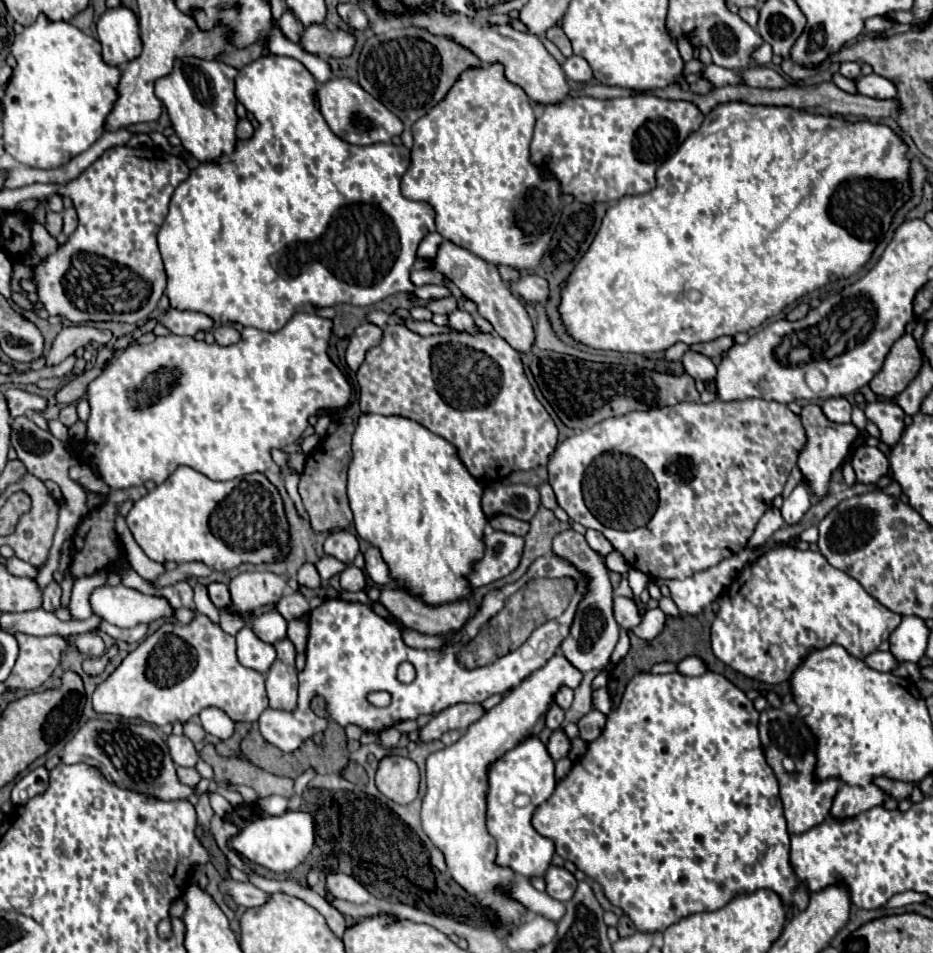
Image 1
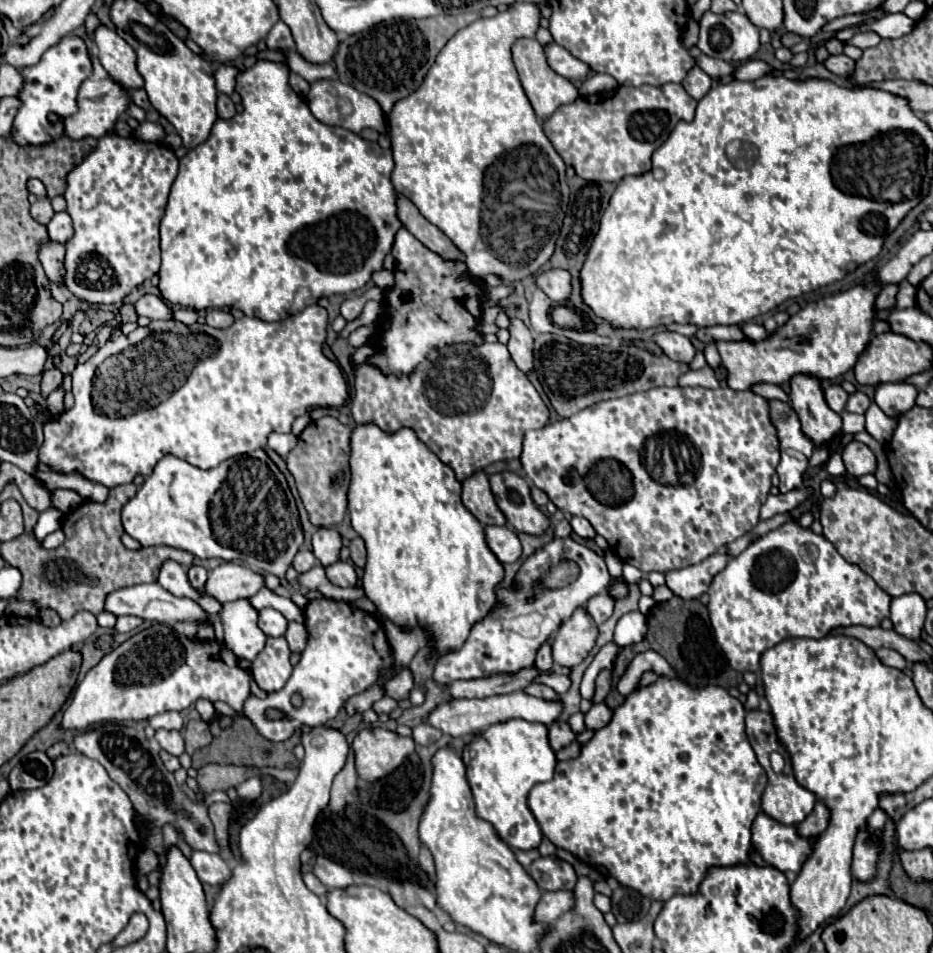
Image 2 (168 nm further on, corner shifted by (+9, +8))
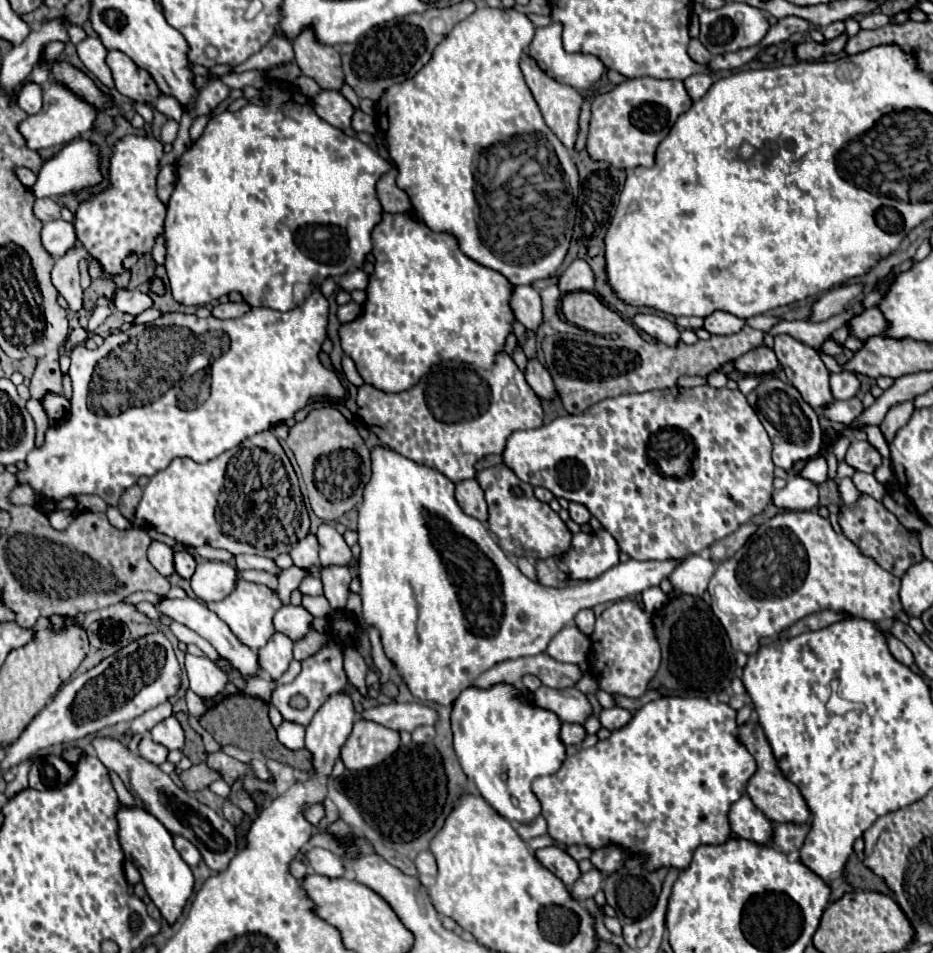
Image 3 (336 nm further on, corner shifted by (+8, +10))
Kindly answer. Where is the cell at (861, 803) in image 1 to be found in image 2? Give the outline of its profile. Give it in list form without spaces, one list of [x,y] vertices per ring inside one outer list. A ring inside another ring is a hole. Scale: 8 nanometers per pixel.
[[[817,801],[813,813],[805,821],[795,825],[795,829],[797,829],[799,837],[817,837],[825,831],[827,823],[829,823],[829,811],[821,801]]]

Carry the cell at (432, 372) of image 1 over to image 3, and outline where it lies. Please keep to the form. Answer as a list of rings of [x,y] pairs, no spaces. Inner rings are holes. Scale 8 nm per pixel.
[[[500,351],[496,355],[496,361],[490,369],[468,369],[468,365],[460,361],[450,361],[450,369],[444,373],[426,373],[412,389],[402,393],[382,393],[374,389],[372,385],[362,385],[358,389],[358,411],[356,417],[364,427],[376,433],[376,437],[388,445],[390,449],[398,451],[400,455],[434,467],[446,477],[450,477],[454,483],[476,477],[474,465],[492,453],[504,453],[508,437],[518,429],[536,429],[542,425],[544,409],[540,397],[532,391],[532,387],[526,383],[524,373],[518,369],[514,359]]]

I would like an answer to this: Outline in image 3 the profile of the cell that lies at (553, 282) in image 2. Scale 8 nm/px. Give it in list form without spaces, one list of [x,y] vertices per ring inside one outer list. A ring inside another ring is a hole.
[[[584,259],[572,261],[570,267],[558,279],[558,289],[562,295],[572,291],[590,291],[592,287],[594,287],[594,275]]]

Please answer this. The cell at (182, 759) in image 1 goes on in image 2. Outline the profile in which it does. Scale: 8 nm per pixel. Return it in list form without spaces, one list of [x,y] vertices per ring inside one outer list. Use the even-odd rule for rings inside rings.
[[[157,729],[155,731],[155,739],[161,745],[161,749],[165,749],[171,755],[181,755],[185,751],[183,747],[183,735],[179,731],[167,731],[167,729]]]

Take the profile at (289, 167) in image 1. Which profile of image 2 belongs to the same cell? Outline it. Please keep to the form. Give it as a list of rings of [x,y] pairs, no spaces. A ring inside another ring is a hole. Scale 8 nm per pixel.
[[[257,61],[251,69],[245,69],[239,73],[235,91],[243,97],[243,111],[227,121],[217,119],[211,129],[209,139],[197,145],[195,149],[191,149],[179,161],[179,173],[173,181],[165,217],[161,221],[161,251],[163,251],[163,267],[159,269],[161,297],[169,303],[191,307],[197,311],[233,307],[233,309],[241,309],[249,317],[259,317],[263,321],[279,321],[289,315],[293,295],[299,287],[309,287],[313,301],[317,301],[319,297],[351,293],[351,291],[361,289],[365,283],[369,283],[371,273],[383,267],[383,259],[391,251],[393,237],[397,229],[401,229],[401,223],[397,219],[397,207],[395,207],[395,189],[389,179],[393,171],[391,151],[381,149],[375,141],[361,139],[357,133],[351,133],[341,127],[323,125],[319,119],[315,119],[305,99],[299,97],[291,89],[289,67],[283,63]]]

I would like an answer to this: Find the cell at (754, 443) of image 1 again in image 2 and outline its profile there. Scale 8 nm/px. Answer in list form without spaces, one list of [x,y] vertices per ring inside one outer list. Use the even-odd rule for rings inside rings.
[[[655,387],[643,393],[625,395],[619,399],[601,401],[599,405],[591,405],[587,409],[581,409],[573,417],[555,421],[551,425],[545,425],[543,429],[525,433],[523,439],[523,453],[519,455],[521,467],[525,475],[533,481],[535,487],[547,493],[547,497],[563,511],[571,515],[583,515],[599,535],[603,535],[615,555],[623,563],[629,563],[643,573],[659,571],[667,573],[671,569],[681,569],[691,563],[699,563],[707,559],[713,553],[719,553],[727,543],[735,541],[737,537],[751,531],[759,521],[759,509],[765,503],[769,489],[771,489],[771,477],[775,473],[775,467],[779,463],[779,439],[775,435],[775,427],[769,419],[769,407],[767,401],[751,391],[733,391],[729,387],[725,389],[703,389],[703,387]]]

